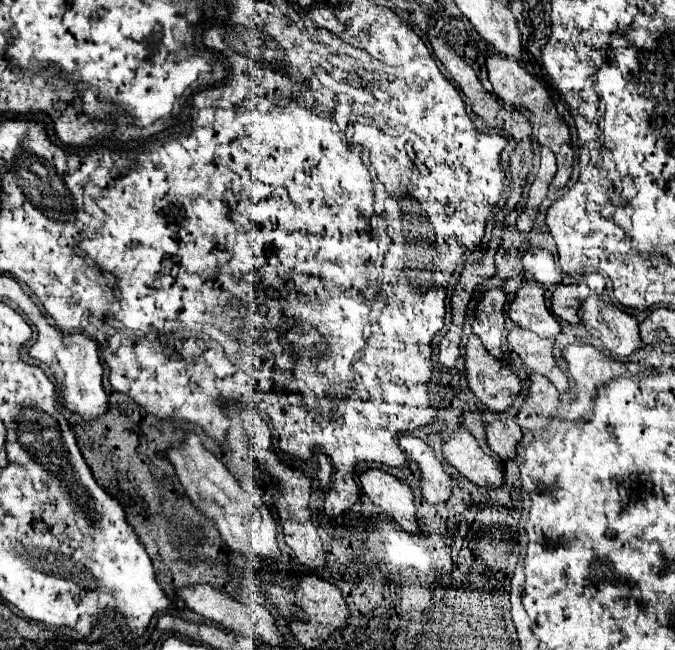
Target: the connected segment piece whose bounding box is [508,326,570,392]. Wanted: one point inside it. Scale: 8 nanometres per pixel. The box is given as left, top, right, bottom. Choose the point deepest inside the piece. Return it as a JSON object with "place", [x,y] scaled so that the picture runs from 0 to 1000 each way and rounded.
{"place":[794,542]}

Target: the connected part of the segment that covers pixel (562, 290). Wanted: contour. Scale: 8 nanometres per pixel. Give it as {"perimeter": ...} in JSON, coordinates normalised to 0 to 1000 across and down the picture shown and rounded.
{"perimeter":[[[827,437],[815,458],[818,480],[844,498],[855,495],[856,474],[870,457],[871,454],[859,452],[859,443],[850,437]]]}

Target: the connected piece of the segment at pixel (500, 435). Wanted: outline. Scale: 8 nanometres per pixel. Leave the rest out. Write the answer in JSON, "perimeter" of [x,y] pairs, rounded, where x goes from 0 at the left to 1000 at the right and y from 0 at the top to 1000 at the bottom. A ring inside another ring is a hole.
{"perimeter":[[[747,643],[729,652],[720,652],[720,683],[729,695],[744,705],[764,702],[764,683],[773,677],[773,662],[761,643]]]}

